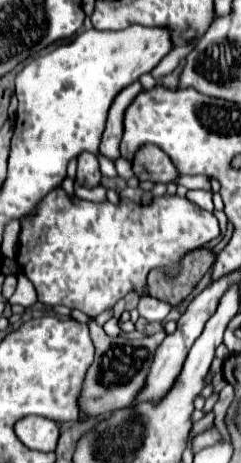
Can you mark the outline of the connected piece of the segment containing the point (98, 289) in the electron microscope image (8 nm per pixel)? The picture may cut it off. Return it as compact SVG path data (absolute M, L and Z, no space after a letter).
M56 189L52 193L48 193L40 203L38 203L38 213L36 217L30 221L22 221L22 231L20 231L20 241L18 241L18 253L16 253L16 261L20 263L24 275L32 281L32 285L36 287L36 293L38 293L38 301L42 301L44 305L66 305L70 309L80 309L84 311L86 315L90 317L96 317L98 313L102 313L104 309L116 305L116 301L120 301L128 291L138 291L138 295L142 293L144 289L144 283L146 283L146 275L150 269L154 267L162 267L166 271L166 275L176 275L178 273L178 261L188 253L188 251L194 251L198 247L202 247L204 243L216 239L220 235L220 229L218 229L218 219L208 213L208 211L202 211L200 207L196 207L194 203L190 203L186 197L178 197L178 195L164 195L164 197L156 197L154 203L150 203L148 207L144 205L134 205L130 201L122 201L120 207L112 205L110 201L106 203L92 203L92 201L82 201L82 199L76 199L76 201L70 201L64 193L64 189Z

